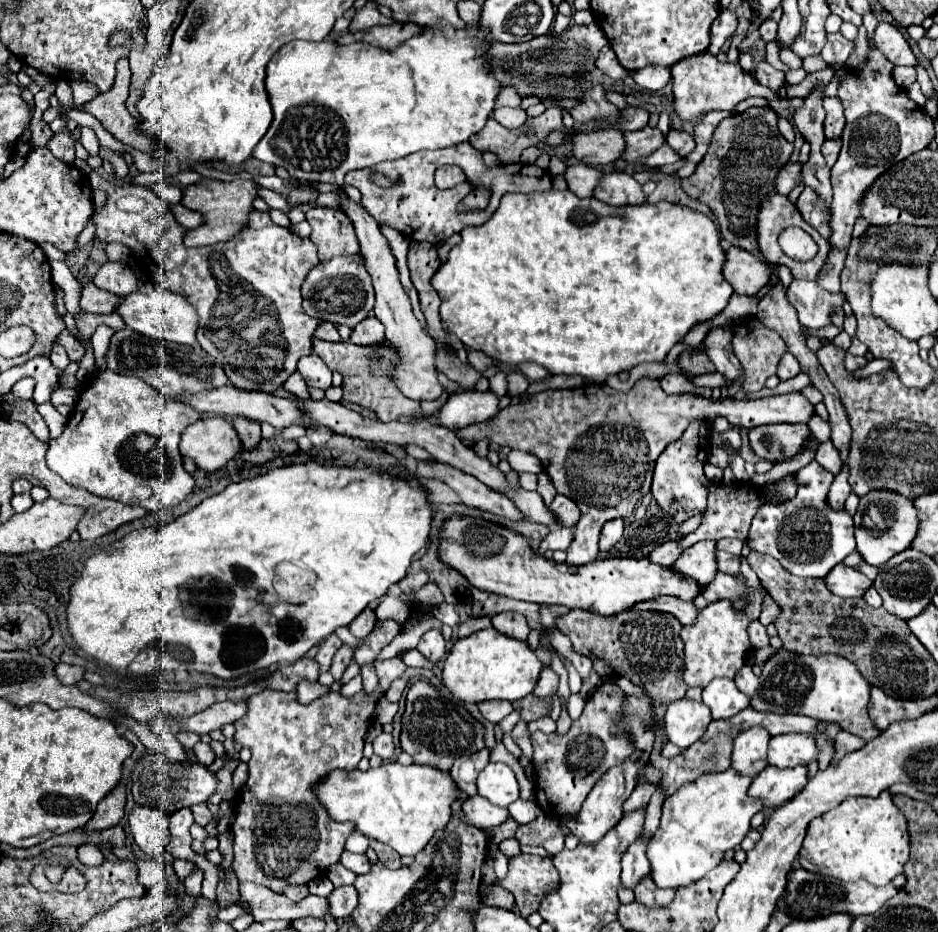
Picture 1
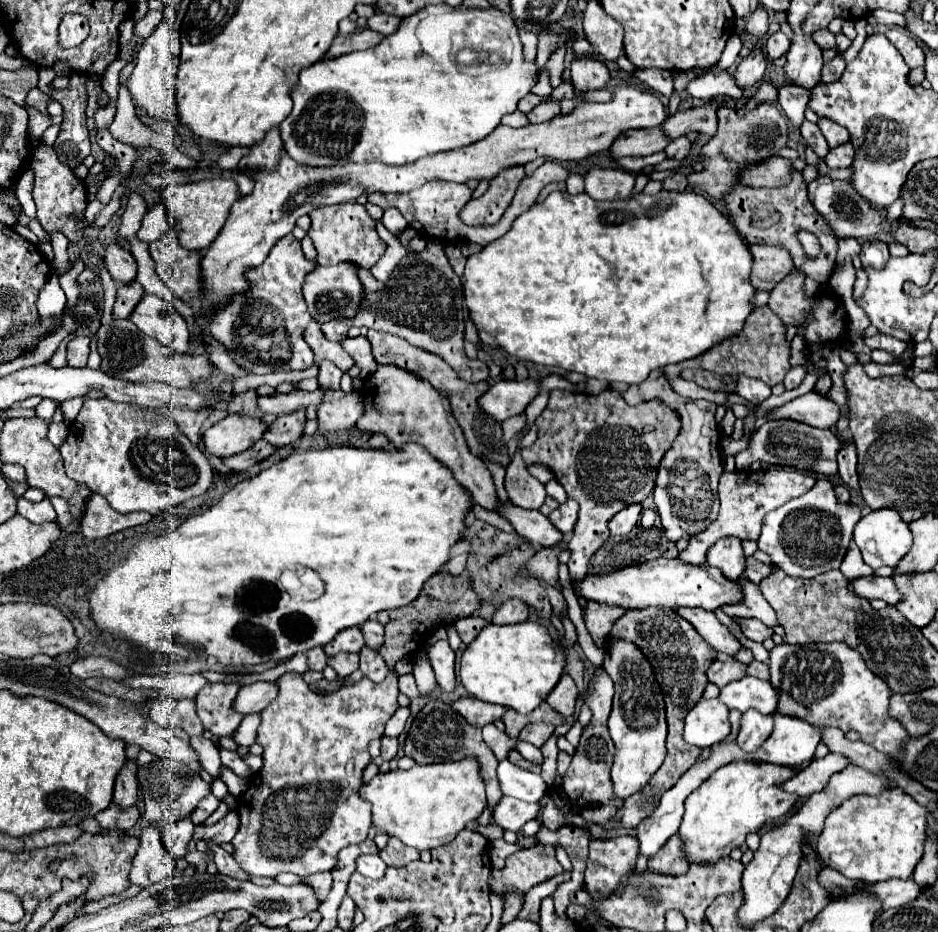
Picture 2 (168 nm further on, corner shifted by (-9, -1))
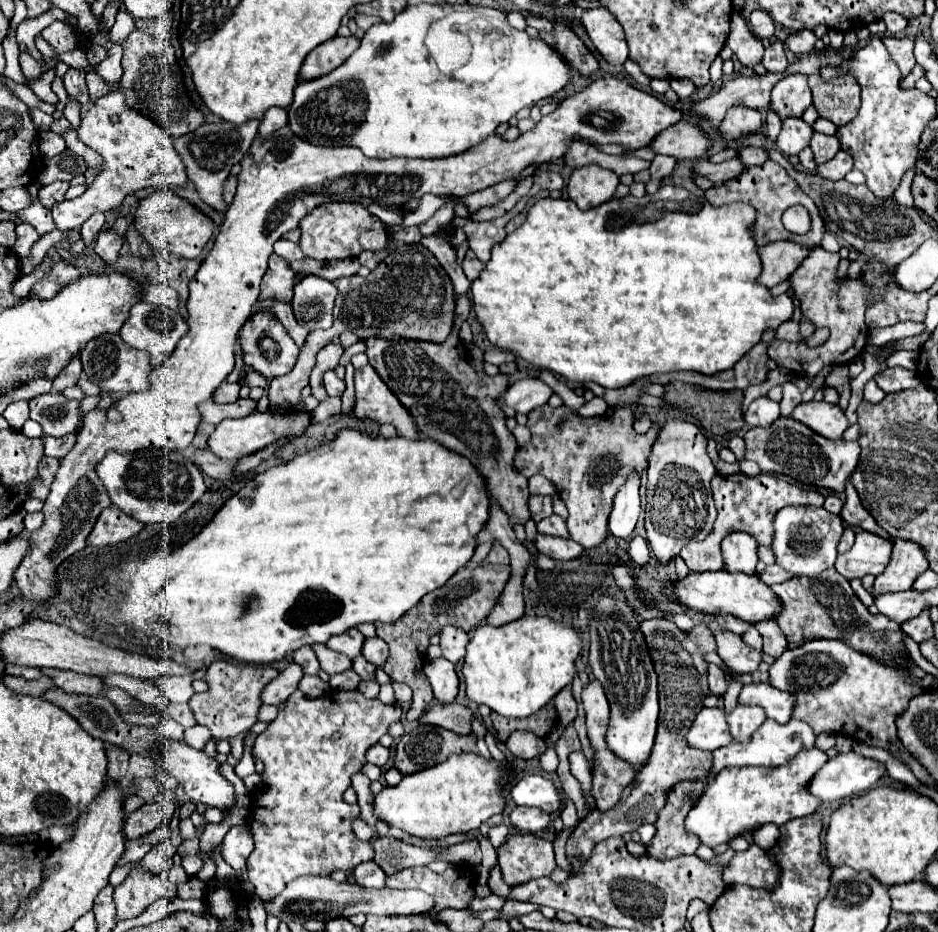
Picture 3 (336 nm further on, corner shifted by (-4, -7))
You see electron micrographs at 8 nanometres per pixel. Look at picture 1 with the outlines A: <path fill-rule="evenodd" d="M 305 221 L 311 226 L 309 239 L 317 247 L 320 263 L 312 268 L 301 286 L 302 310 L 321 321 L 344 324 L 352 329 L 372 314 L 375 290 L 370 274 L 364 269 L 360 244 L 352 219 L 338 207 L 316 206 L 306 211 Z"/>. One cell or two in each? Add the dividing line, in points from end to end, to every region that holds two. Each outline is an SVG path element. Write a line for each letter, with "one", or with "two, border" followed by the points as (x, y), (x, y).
A: two, border (359, 253), (334, 256), (320, 263)

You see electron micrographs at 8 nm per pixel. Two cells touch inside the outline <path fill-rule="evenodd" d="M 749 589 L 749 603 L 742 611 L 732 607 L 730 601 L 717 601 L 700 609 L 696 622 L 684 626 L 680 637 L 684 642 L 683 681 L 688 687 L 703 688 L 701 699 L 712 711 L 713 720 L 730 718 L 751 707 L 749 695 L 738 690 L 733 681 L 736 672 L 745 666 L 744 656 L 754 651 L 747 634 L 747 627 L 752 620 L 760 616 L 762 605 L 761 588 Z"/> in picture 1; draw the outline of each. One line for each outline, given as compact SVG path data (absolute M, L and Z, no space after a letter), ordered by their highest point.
M761 588L749 589L749 603L742 611L732 607L730 601L717 601L700 609L696 622L684 626L680 637L684 642L683 681L688 687L705 688L714 678L734 678L736 672L745 666L744 656L754 651L747 634L747 627L752 620L760 616L762 605Z
M714 678L703 688L701 699L712 711L713 720L730 718L751 707L749 695L738 690L731 678Z

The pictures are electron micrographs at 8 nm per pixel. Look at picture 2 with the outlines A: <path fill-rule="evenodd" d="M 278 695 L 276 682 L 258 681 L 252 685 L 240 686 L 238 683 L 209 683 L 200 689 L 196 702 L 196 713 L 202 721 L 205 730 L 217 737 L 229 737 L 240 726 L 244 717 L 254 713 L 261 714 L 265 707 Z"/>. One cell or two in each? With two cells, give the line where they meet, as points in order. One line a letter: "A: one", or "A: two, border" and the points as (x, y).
A: two, border (240, 686), (234, 696), (231, 708), (244, 716)

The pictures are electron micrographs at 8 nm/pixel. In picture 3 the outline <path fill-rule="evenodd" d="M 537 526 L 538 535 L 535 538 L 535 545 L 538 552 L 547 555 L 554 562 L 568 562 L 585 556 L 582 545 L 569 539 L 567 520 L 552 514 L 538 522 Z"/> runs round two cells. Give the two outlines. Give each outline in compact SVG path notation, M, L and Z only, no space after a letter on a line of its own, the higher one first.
M552 514L550 517L545 517L537 525L538 534L551 535L558 538L569 538L570 532L567 529L567 520L565 521L559 515Z
M538 534L535 538L535 545L538 552L547 555L554 562L568 562L585 556L582 545L569 538Z

